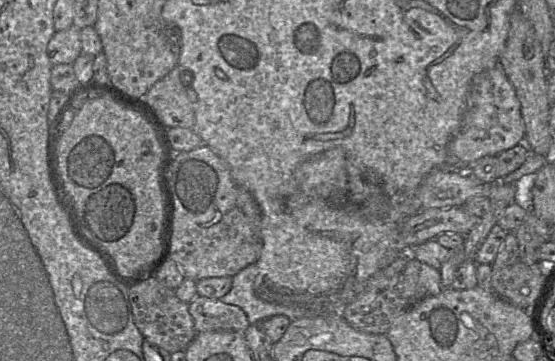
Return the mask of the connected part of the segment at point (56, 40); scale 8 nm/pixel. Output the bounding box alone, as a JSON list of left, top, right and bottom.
[47,25,80,66]

